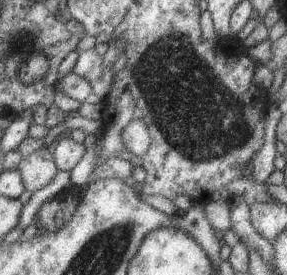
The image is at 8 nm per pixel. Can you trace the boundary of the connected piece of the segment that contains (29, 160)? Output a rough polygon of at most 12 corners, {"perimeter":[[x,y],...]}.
{"perimeter":[[51,145],[21,158],[16,170],[34,193],[53,180],[57,169]]}

